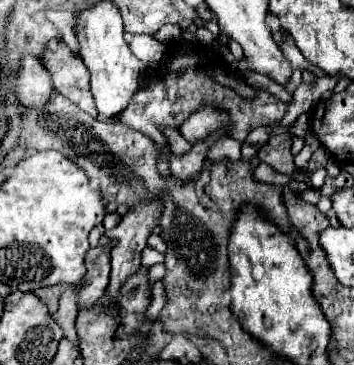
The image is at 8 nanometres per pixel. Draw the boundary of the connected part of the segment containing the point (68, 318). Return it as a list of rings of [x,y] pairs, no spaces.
[[[66,287],[62,297],[60,297],[60,309],[58,309],[58,323],[64,331],[64,337],[68,337],[74,345],[78,345],[76,339],[76,329],[74,329],[74,321],[76,321],[76,287]]]

